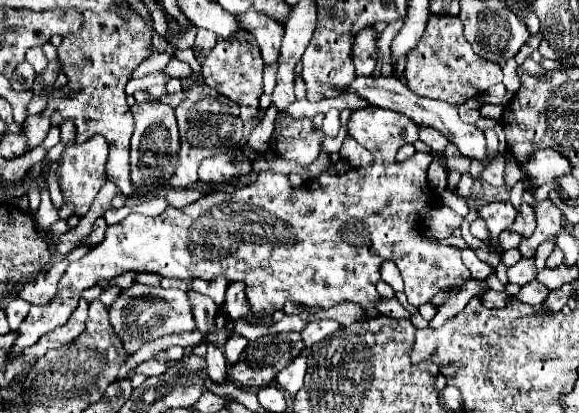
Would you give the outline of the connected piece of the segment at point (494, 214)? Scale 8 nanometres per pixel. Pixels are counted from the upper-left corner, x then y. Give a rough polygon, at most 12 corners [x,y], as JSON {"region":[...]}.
{"region":[[492,202],[478,208],[490,232],[490,252],[502,248],[498,236],[516,218],[512,202]]}

